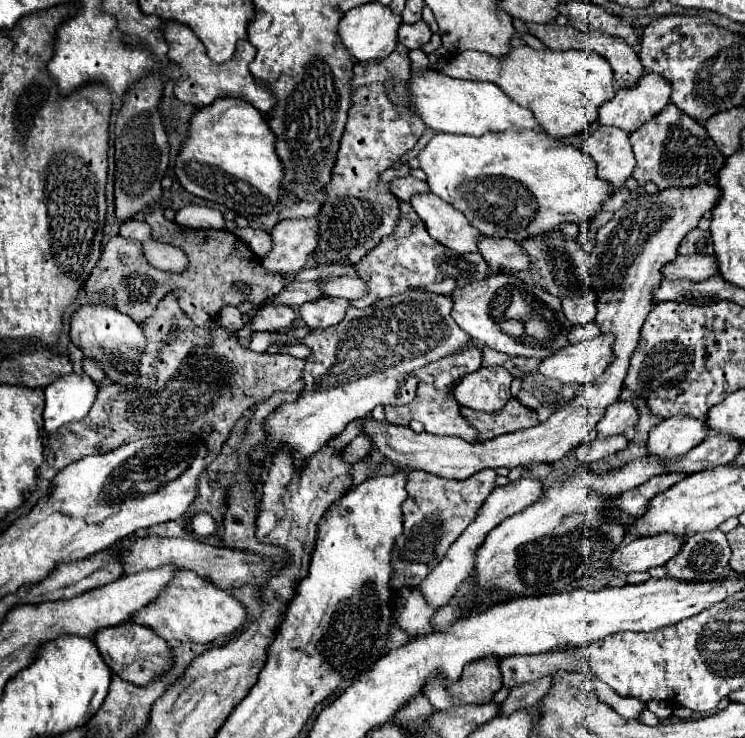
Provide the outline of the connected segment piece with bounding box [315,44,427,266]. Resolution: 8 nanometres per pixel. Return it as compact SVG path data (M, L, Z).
M397 44L395 52L391 52L387 58L379 60L379 62L359 62L353 68L355 76L351 80L351 110L349 110L349 118L341 136L341 146L339 146L339 154L335 158L335 166L331 170L331 182L323 188L325 192L325 202L317 214L319 226L319 244L315 248L315 252L323 254L327 258L327 262L331 264L359 264L367 252L371 252L381 238L389 236L395 232L397 220L399 220L399 200L395 198L395 194L391 194L389 182L381 182L379 174L387 168L391 168L395 162L399 162L399 158L403 154L407 154L409 150L415 148L417 140L421 138L423 130L427 128L425 122L419 118L417 112L409 110L409 112L397 112L397 104L389 98L385 84L393 82L393 90L397 94L399 100L407 102L409 98L409 76L411 76L411 60L409 60L409 50L401 44Z

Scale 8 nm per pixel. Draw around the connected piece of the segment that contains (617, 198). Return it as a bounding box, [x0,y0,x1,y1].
[603,188,631,210]

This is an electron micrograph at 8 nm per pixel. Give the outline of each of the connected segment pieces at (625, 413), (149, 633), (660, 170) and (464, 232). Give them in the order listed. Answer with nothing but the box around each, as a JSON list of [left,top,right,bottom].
[[595,400,639,438],[93,622,173,686],[629,104,725,190],[411,194,479,254]]

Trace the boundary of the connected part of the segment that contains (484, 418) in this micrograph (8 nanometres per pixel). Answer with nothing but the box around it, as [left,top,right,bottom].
[461,398,537,440]

